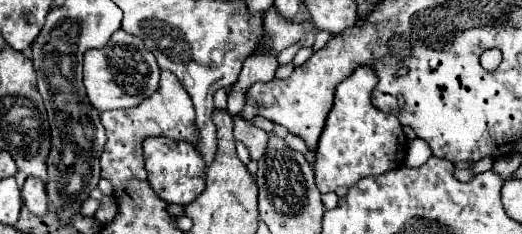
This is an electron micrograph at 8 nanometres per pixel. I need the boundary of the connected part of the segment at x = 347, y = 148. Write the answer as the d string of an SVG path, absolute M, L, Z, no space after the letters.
M359 66L353 70L353 74L349 78L345 78L341 84L337 84L335 88L335 104L333 110L327 116L327 124L323 128L323 134L319 138L317 144L317 154L315 154L315 180L317 180L317 188L325 194L325 192L335 192L341 186L351 188L353 184L357 184L361 178L365 176L377 176L383 174L391 168L399 168L399 164L403 164L405 154L407 154L407 136L403 132L401 122L397 120L397 116L393 114L385 114L381 110L377 110L371 102L371 92L377 86L377 74L371 66Z

